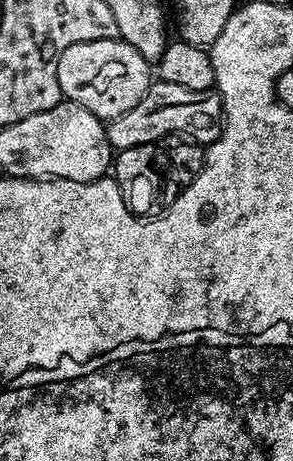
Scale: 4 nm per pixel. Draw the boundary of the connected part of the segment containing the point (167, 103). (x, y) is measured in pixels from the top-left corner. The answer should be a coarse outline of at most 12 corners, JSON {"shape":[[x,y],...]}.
{"shape":[[154,80],[106,122],[115,151],[222,135],[222,97]]}

